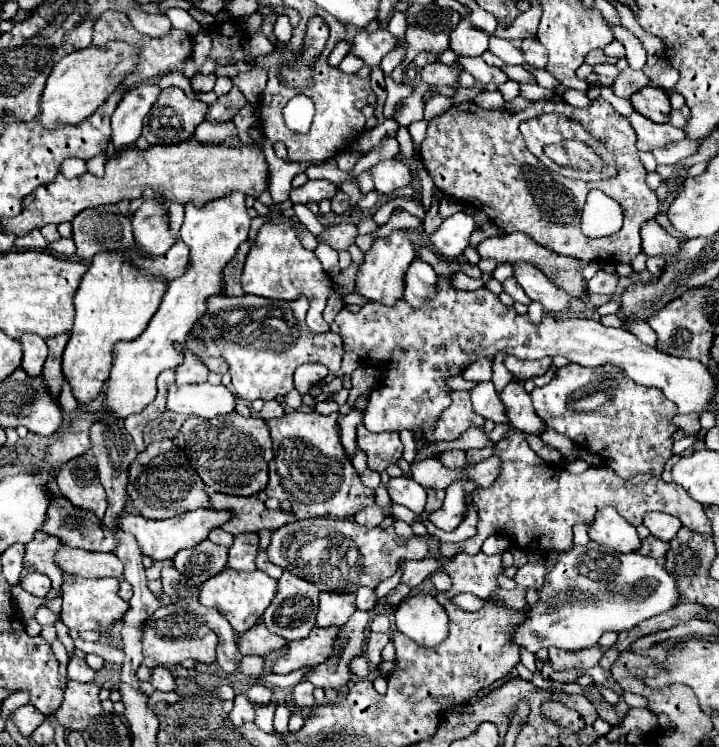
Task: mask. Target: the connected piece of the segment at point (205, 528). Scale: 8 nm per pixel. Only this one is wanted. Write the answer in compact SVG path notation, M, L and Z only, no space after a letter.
M193 510L193 512L185 512L179 514L175 518L169 520L147 520L143 516L133 516L133 514L125 514L119 520L119 528L133 534L139 542L139 548L145 556L151 556L153 560L169 560L173 558L179 550L183 548L195 548L195 544L207 540L209 532L213 528L219 528L221 524L229 522L229 512L221 512L221 510Z

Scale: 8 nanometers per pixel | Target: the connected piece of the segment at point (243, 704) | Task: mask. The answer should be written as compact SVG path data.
M237 694L235 700L233 700L233 704L235 704L235 706L233 706L231 714L229 714L229 720L231 720L235 726L241 726L243 722L255 720L255 706L253 706L245 696Z

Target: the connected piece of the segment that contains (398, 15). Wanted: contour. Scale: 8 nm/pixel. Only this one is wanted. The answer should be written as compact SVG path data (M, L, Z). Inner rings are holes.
M395 12L389 20L389 26L387 30L397 36L399 40L405 40L405 28L407 28L407 20L405 20L405 14L403 12Z

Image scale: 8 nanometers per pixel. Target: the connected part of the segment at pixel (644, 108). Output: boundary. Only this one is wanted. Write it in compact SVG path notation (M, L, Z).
M645 86L643 90L635 92L631 96L633 108L643 114L645 118L653 120L653 122L669 122L669 114L671 114L671 104L669 104L669 94L659 88L659 86Z

